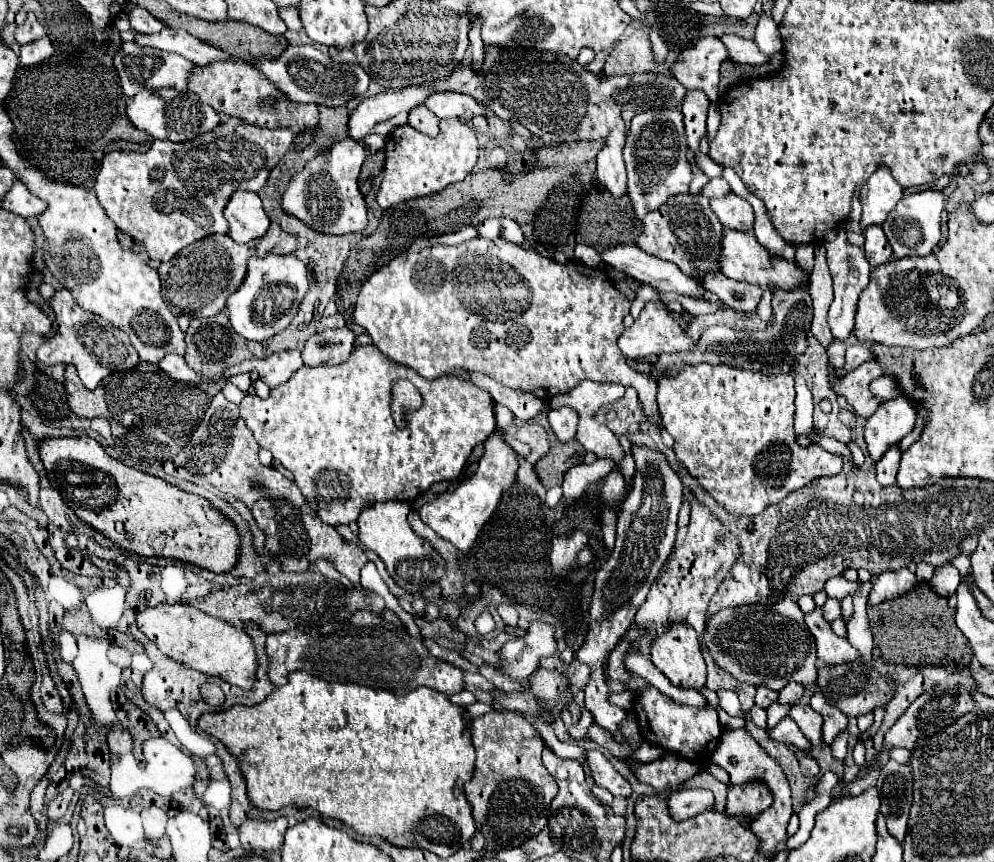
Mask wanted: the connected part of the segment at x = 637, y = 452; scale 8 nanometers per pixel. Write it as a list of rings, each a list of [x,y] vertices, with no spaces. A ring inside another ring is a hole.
[[[632,446],[632,456],[636,460],[634,488],[618,512],[616,546],[612,554],[608,556],[608,560],[596,572],[594,596],[590,604],[588,636],[576,654],[580,662],[592,666],[590,682],[584,688],[584,694],[586,694],[584,706],[594,716],[594,722],[606,728],[614,736],[614,740],[620,744],[626,742],[626,738],[620,732],[624,710],[608,702],[610,692],[604,682],[606,656],[634,622],[634,616],[638,608],[644,604],[650,586],[658,580],[660,570],[664,568],[666,560],[674,552],[676,520],[678,520],[680,504],[682,504],[682,480],[668,466],[668,460],[662,452],[654,452],[646,446]]]

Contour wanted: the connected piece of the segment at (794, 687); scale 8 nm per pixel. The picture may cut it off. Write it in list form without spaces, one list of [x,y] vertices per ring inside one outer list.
[[[786,684],[786,688],[780,690],[778,704],[796,704],[804,696],[804,688],[800,684]]]

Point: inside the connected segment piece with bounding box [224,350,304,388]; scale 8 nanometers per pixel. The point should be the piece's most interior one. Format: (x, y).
(276, 369)

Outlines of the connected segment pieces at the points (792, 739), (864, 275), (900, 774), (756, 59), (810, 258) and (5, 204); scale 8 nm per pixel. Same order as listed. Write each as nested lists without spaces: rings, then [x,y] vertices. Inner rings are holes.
[[[786,716],[784,720],[780,720],[772,730],[768,730],[770,738],[782,744],[792,744],[798,750],[808,750],[810,742],[806,740],[806,736],[802,736],[798,724],[794,724],[794,720],[790,716]]]
[[[844,228],[826,230],[822,244],[826,248],[826,262],[830,266],[834,293],[828,312],[828,326],[836,340],[846,340],[854,328],[854,302],[858,302],[858,294],[864,290],[864,286],[868,286],[870,280],[870,264],[864,258],[864,250],[848,242]]]
[[[888,760],[880,768],[876,790],[882,802],[880,812],[886,816],[888,832],[896,836],[898,842],[902,842],[912,806],[912,770],[894,760]]]
[[[724,34],[722,42],[728,50],[728,60],[734,64],[768,64],[770,56],[760,52],[754,40],[740,38],[736,34]]]
[[[811,244],[796,245],[796,262],[809,272],[814,266],[814,247]]]
[[[16,180],[14,186],[2,198],[2,208],[8,210],[8,212],[18,214],[22,218],[32,218],[32,216],[38,216],[46,208],[46,202],[32,196],[28,192],[28,188],[22,182]]]

